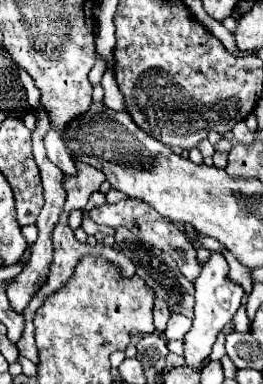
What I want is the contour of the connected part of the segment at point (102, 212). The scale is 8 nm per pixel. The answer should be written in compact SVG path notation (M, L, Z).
M123 199L123 201L115 203L115 205L103 203L101 207L93 207L93 209L89 211L89 217L91 217L95 223L101 223L101 225L127 227L129 231L133 231L133 233L139 237L139 241L145 241L147 245L169 253L169 255L177 261L181 273L183 273L189 281L193 281L193 279L197 277L197 273L201 273L201 265L199 265L199 261L197 261L197 253L195 253L193 243L185 237L185 233L181 233L181 229L179 229L173 221L169 221L167 217L161 217L155 209L151 209L151 205L145 205L145 201Z

